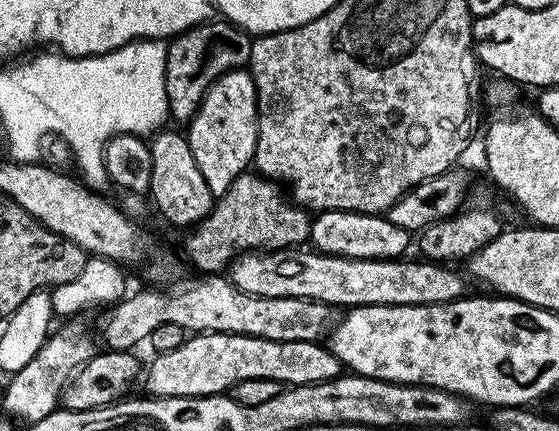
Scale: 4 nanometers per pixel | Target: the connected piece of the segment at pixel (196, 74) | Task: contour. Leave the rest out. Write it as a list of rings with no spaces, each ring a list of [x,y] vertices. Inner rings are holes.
[[[226,20],[206,21],[172,37],[168,41],[167,65],[164,71],[170,117],[182,124],[192,120],[206,90],[221,74],[238,71],[248,65],[253,41],[250,33]]]

